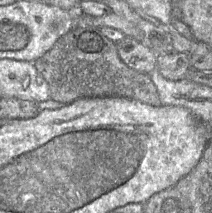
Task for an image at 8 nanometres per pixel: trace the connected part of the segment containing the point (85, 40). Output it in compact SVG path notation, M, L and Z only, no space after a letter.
M74 27L69 32L61 36L48 52L46 52L43 56L35 60L34 65L38 73L45 79L49 86L50 99L63 104L69 104L77 99L88 97L125 97L141 101L151 106L161 106L157 88L151 80L149 74L141 73L128 67L119 57L116 43L107 38L98 27Z

